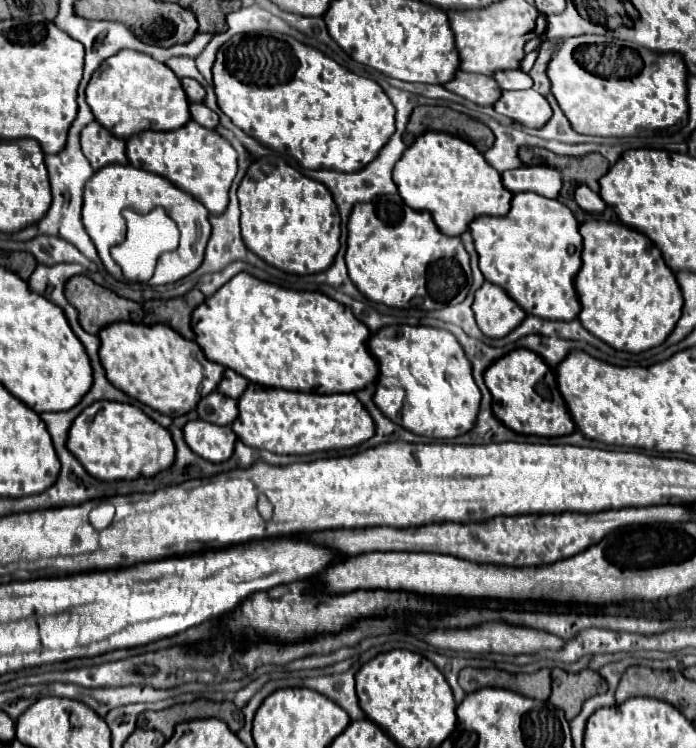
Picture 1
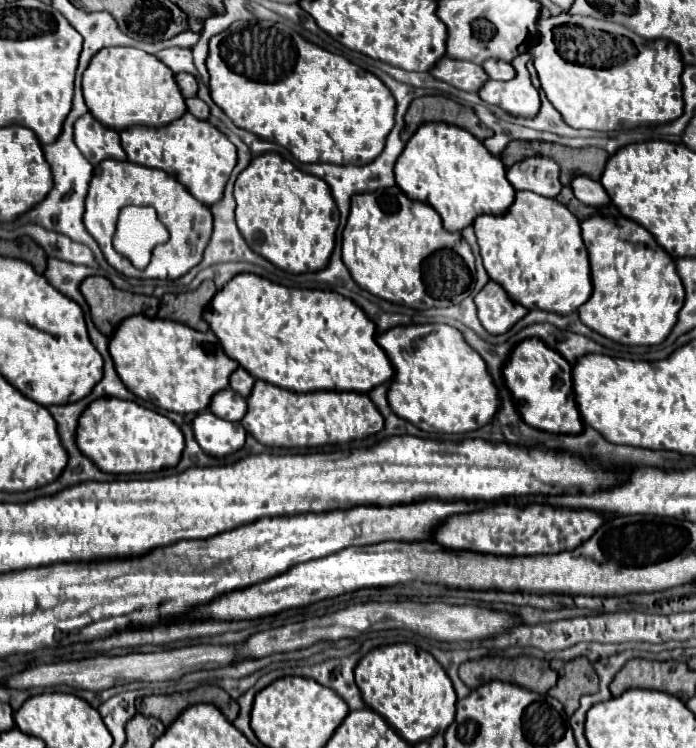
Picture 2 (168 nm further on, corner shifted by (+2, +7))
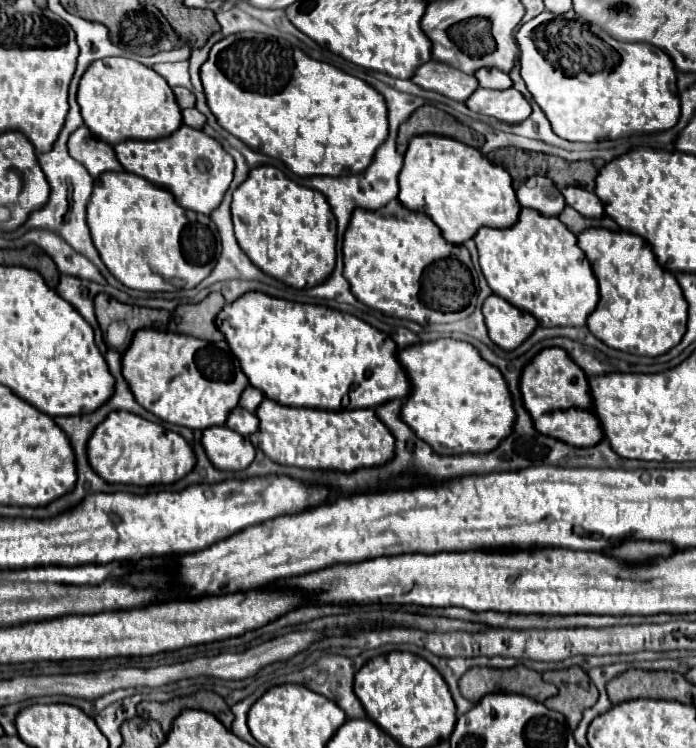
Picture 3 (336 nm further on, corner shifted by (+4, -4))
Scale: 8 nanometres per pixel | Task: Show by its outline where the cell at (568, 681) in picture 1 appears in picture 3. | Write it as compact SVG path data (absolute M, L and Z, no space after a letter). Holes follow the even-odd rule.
M569 667L563 671L545 671L543 679L555 683L559 693L545 701L545 707L565 715L571 729L581 721L585 709L597 703L597 687L581 667Z

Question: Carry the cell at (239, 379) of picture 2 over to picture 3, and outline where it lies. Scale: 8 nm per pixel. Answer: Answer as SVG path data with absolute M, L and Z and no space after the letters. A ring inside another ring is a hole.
M249 385L249 387L247 387L245 391L243 391L243 395L241 395L241 401L239 401L239 405L241 405L241 407L245 407L247 411L255 413L261 401L263 401L263 393L261 393L259 389L255 389L255 387L251 387L251 385Z

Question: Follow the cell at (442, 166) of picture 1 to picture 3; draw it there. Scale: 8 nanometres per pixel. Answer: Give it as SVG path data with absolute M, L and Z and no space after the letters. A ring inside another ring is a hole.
M419 135L411 139L405 153L405 165L399 175L399 201L411 211L429 215L441 229L443 237L453 245L473 239L481 227L511 227L521 211L511 187L511 175L501 165L493 165L485 155L479 153L479 149L441 135Z

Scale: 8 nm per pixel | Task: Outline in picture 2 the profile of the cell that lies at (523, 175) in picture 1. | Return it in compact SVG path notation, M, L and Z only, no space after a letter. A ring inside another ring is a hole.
M531 156L513 164L507 168L507 180L515 190L531 190L547 198L555 198L561 190L559 164L545 156Z

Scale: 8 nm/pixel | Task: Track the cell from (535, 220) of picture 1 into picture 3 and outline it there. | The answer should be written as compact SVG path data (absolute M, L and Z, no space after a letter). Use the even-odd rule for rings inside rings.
M523 207L521 217L513 227L509 229L481 227L479 233L475 235L475 243L479 249L479 263L483 275L493 293L507 299L521 311L531 313L541 327L581 327L597 307L599 291L591 265L585 253L579 249L577 237L557 217L543 217L537 211Z

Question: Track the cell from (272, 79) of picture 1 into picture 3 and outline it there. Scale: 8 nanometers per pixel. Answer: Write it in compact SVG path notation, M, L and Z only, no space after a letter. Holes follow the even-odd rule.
M237 33L221 39L201 65L201 81L217 123L249 149L283 161L297 177L363 173L389 133L381 93L271 35Z

